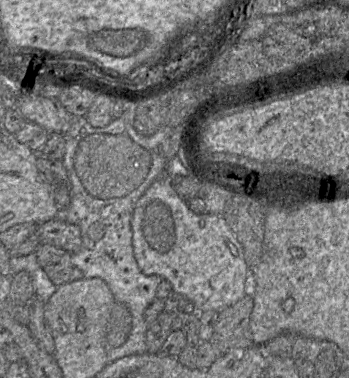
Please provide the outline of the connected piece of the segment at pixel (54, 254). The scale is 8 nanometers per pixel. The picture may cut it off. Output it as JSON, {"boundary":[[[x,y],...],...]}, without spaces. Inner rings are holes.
{"boundary":[[[41,243],[34,251],[37,261],[57,287],[70,281],[73,269],[71,254],[54,245]]]}

